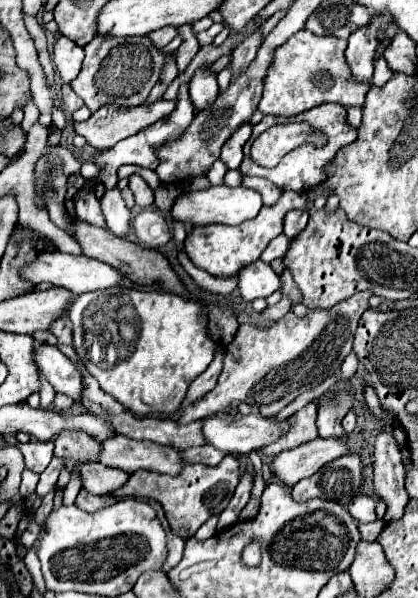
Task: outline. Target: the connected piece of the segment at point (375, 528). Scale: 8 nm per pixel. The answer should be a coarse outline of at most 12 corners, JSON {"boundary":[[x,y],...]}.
{"boundary":[[384,521],[370,525],[360,523],[360,533],[364,541],[376,541]]}

